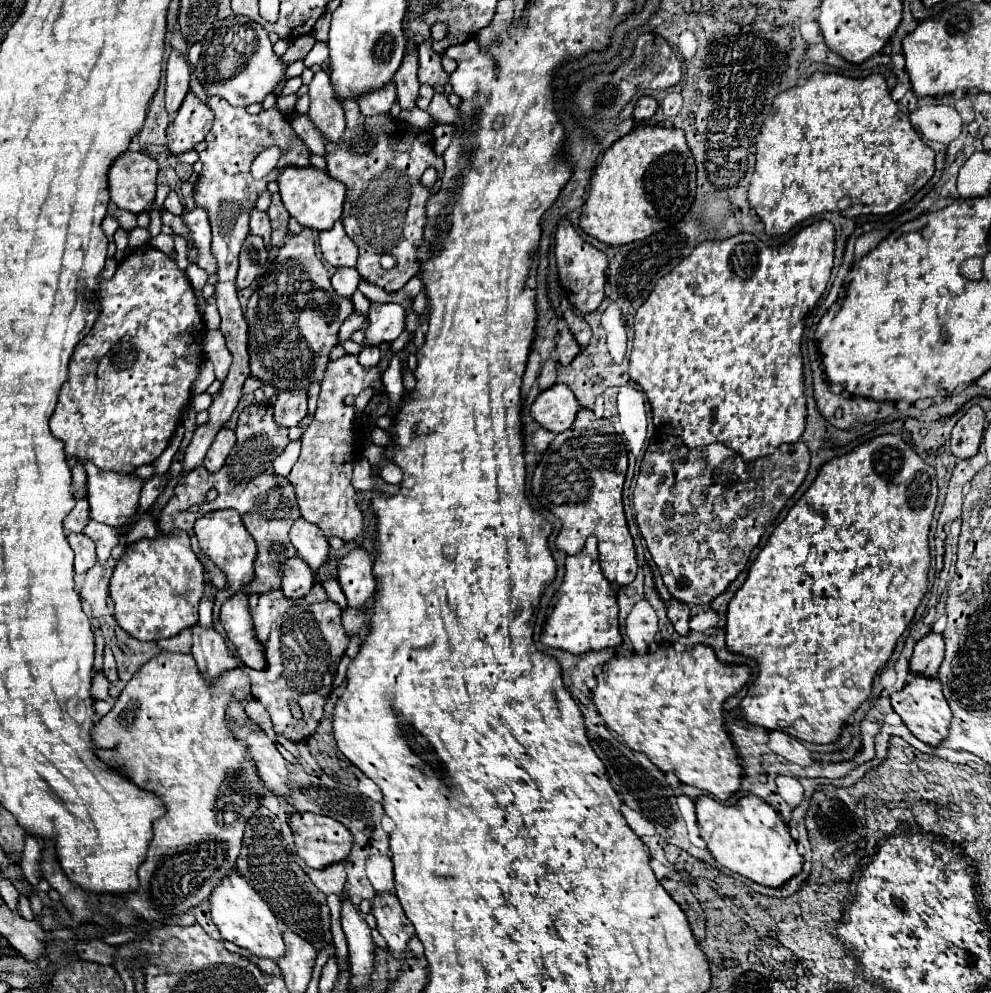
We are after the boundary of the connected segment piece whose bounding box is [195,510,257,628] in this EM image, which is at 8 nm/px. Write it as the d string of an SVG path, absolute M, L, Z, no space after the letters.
M213 510L207 512L203 518L195 522L195 534L199 538L199 546L205 552L205 556L227 576L227 588L217 592L215 606L213 606L213 624L215 628L221 628L219 610L225 600L229 600L237 590L241 590L247 582L253 580L253 564L257 558L257 546L251 534L247 534L239 514L235 510Z

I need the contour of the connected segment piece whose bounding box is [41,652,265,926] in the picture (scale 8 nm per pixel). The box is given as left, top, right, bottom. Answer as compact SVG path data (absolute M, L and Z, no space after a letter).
M161 652L133 674L109 714L97 722L91 732L95 740L95 752L97 748L103 750L107 754L101 756L105 762L115 762L117 768L131 778L131 782L145 790L157 792L167 804L167 814L153 822L153 840L149 844L147 858L139 868L139 890L125 894L123 900L117 900L115 896L111 898L111 894L87 894L69 882L55 860L55 850L51 850L53 846L45 842L45 852L41 858L43 876L55 890L59 890L65 908L77 922L93 920L105 926L111 922L133 924L139 916L145 920L179 916L207 900L211 890L219 884L219 878L235 868L247 818L255 814L265 794L259 772L255 770L255 762L251 762L251 754L247 754L247 748L243 748L243 744L235 738L235 724L227 720L227 706L235 700L235 690L243 690L247 694L247 702L253 700L249 678L245 673L227 670L219 678L209 680L199 672L193 654Z

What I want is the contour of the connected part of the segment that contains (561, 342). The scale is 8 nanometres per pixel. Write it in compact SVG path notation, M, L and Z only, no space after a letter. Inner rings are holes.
M563 328L559 332L559 340L557 340L557 354L559 354L559 364L567 366L575 354L579 352L579 344L575 342L575 338L571 336L571 332L567 328Z

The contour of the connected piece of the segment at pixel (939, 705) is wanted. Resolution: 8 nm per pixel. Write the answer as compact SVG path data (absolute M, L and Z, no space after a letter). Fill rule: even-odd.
M915 674L909 684L905 684L899 692L891 694L891 706L919 740L923 740L931 746L937 746L941 740L945 740L949 736L951 708L943 694L939 678L927 678L923 674Z

